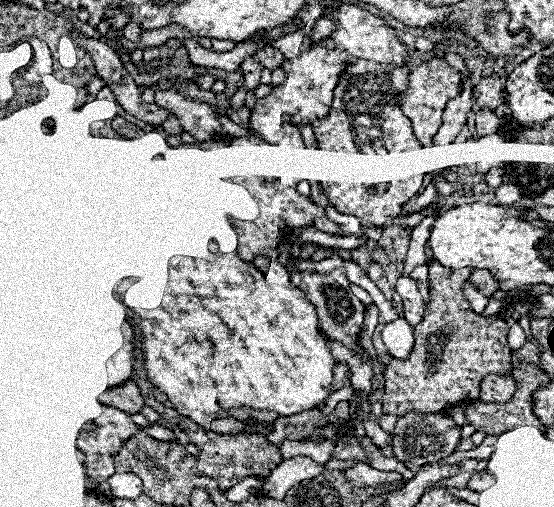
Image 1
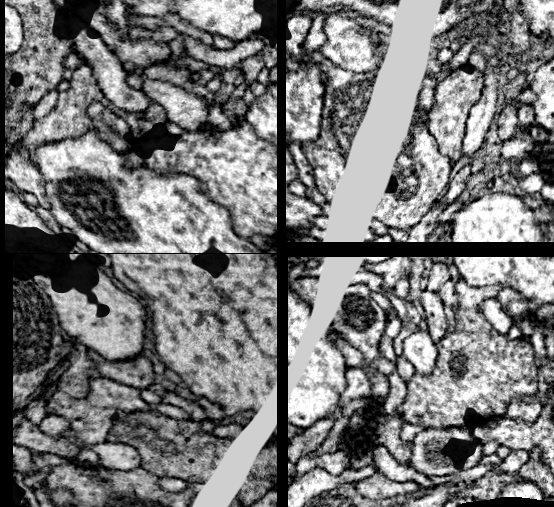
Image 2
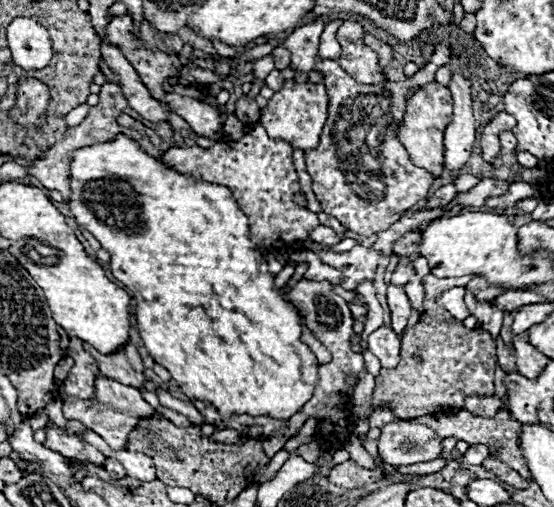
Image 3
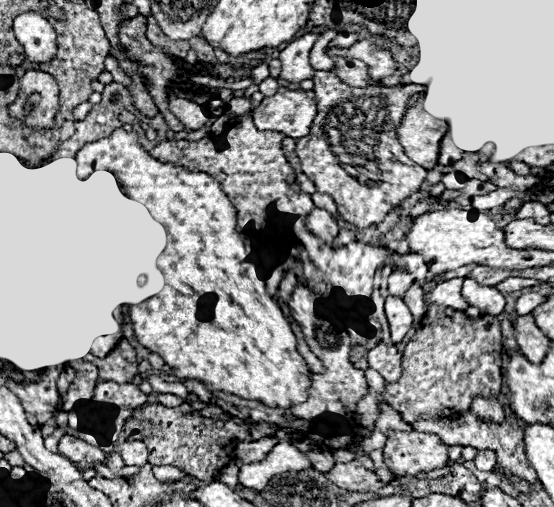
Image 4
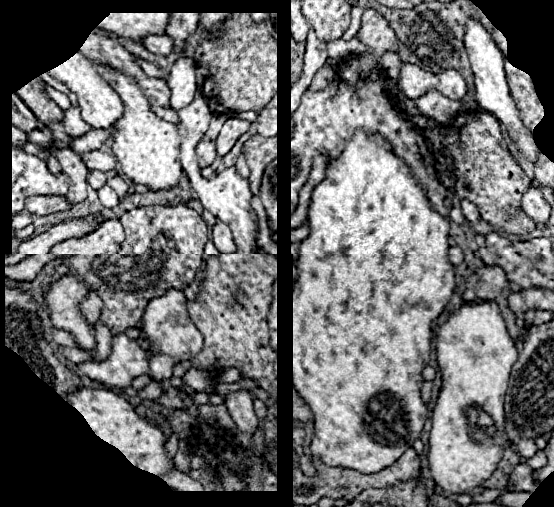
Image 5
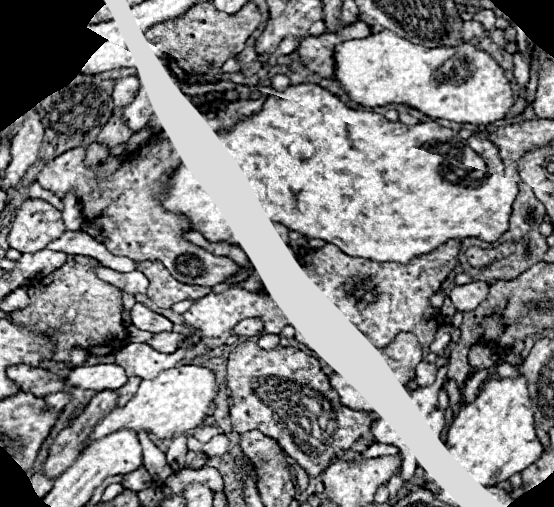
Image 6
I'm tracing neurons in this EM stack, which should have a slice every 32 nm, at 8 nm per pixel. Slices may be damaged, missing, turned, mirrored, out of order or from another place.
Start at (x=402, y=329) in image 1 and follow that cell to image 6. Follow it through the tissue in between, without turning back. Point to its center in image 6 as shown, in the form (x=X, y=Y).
(x=134, y=282)

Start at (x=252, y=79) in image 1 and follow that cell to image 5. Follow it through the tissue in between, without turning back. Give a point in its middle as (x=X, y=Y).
(x=153, y=390)

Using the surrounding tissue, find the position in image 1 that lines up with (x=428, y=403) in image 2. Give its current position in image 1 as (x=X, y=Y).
(x=407, y=391)

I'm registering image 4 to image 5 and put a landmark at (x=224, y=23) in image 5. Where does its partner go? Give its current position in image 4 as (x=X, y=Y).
(x=496, y=366)

